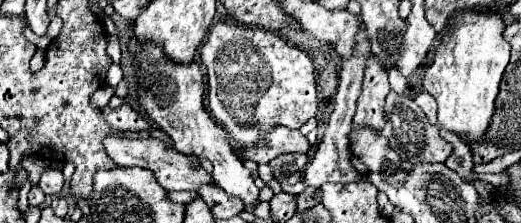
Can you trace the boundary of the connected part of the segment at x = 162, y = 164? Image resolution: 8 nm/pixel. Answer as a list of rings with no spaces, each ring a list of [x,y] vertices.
[[[109,136],[103,142],[105,152],[109,154],[109,158],[113,158],[113,162],[117,166],[125,166],[125,164],[135,164],[139,168],[149,168],[157,182],[167,190],[197,190],[203,184],[213,184],[211,176],[199,166],[197,158],[193,156],[185,156],[175,152],[173,148],[167,148],[161,140],[149,136],[145,140],[127,140],[127,138],[117,138],[117,136]]]

